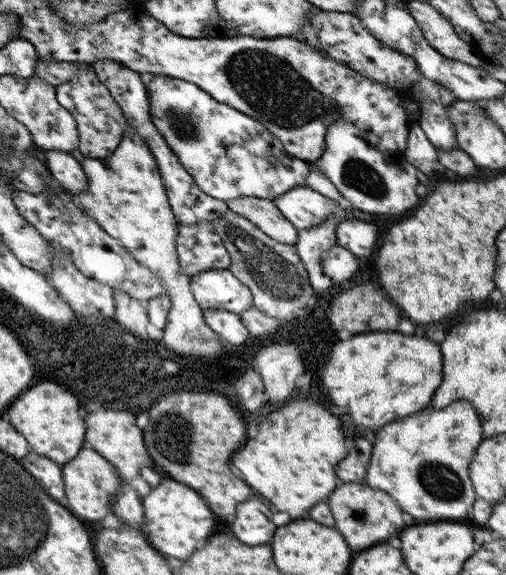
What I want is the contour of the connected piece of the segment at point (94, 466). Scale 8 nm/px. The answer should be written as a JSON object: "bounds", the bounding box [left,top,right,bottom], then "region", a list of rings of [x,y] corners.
{"bounds":[60,448,120,520],"region":[[[81,448],[76,455],[75,458],[60,466],[65,498],[71,514],[79,516],[83,520],[101,520],[107,514],[109,514],[107,518],[110,518],[115,495],[120,491],[120,476],[117,474],[116,468],[93,449]]]}

